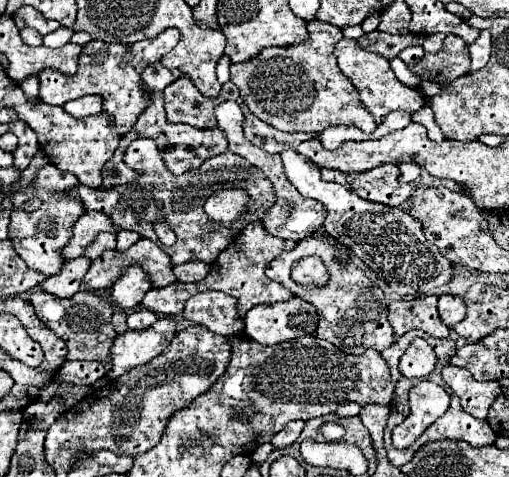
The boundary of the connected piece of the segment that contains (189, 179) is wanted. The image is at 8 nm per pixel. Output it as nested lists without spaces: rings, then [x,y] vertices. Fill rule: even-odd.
[[[141,138],[141,140],[133,140],[129,144],[129,148],[125,150],[125,164],[135,168],[140,174],[139,180],[125,184],[125,186],[115,186],[111,190],[107,188],[87,188],[83,184],[67,190],[65,196],[69,198],[79,198],[85,210],[97,210],[103,212],[107,216],[111,216],[111,220],[115,222],[115,226],[123,228],[123,230],[133,230],[137,232],[141,238],[149,238],[157,244],[159,238],[155,236],[153,224],[155,222],[165,222],[177,236],[177,242],[173,246],[163,246],[161,250],[167,252],[171,256],[173,266],[177,264],[185,264],[185,262],[195,262],[201,260],[205,264],[211,264],[221,250],[227,248],[227,244],[233,240],[233,236],[237,236],[239,230],[243,230],[247,224],[253,220],[259,220],[265,216],[267,211],[275,203],[275,193],[269,180],[263,178],[263,172],[259,172],[255,166],[251,166],[245,158],[231,154],[231,152],[223,152],[219,156],[209,158],[207,162],[191,171],[187,171],[181,175],[171,174],[169,170],[165,170],[165,165],[161,154],[157,149],[157,145],[153,140]],[[219,188],[247,188],[249,190],[250,201],[248,203],[248,212],[237,220],[237,224],[233,228],[227,228],[223,232],[221,226],[217,226],[215,222],[211,222],[207,218],[207,214],[203,212],[203,202],[209,198],[211,192],[219,190]],[[163,200],[163,208],[157,208],[155,202]]]

